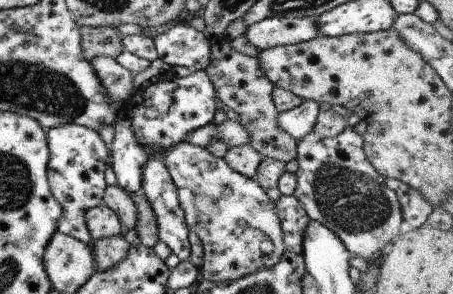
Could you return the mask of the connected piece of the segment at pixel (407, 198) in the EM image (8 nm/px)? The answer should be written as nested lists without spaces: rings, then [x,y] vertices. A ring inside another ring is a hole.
[[[384,178],[387,187],[396,192],[402,217],[413,229],[417,229],[427,223],[429,214],[433,212],[430,204],[418,193],[415,193],[405,183],[393,179]]]

